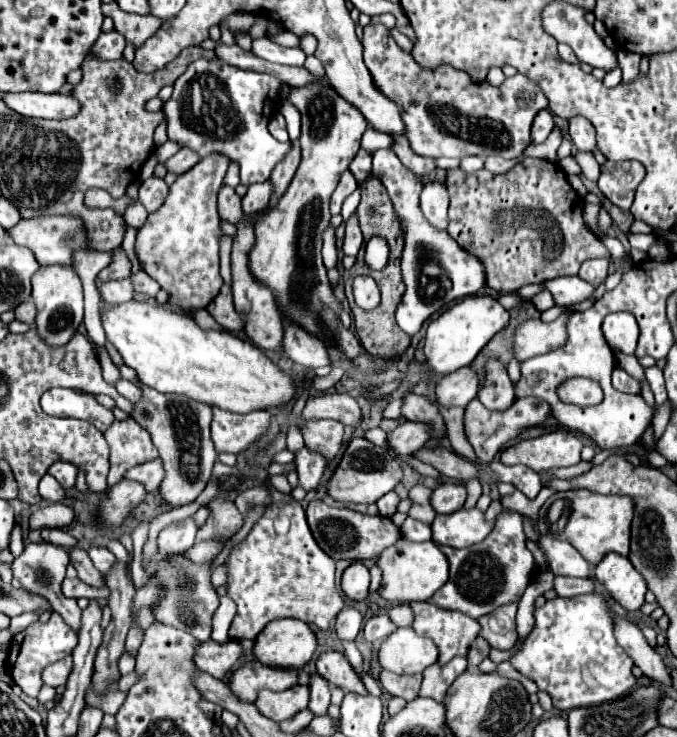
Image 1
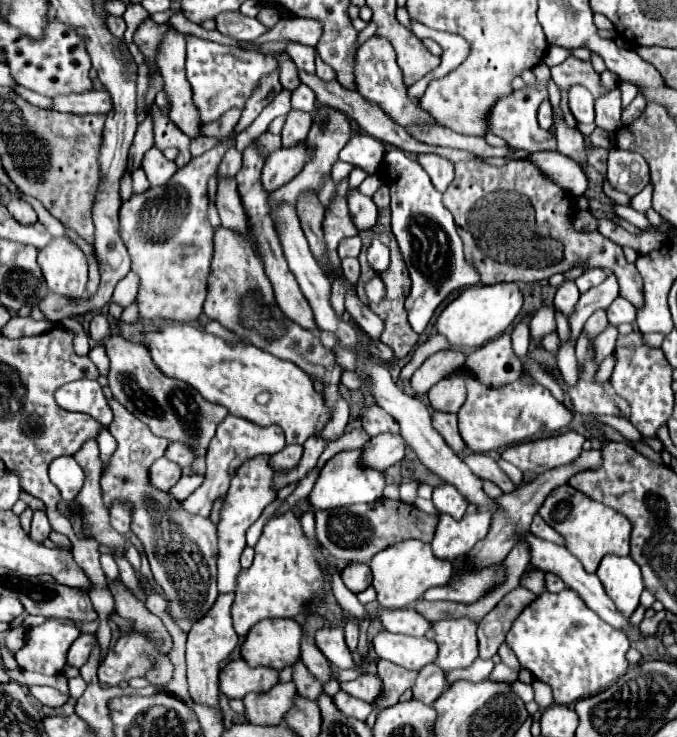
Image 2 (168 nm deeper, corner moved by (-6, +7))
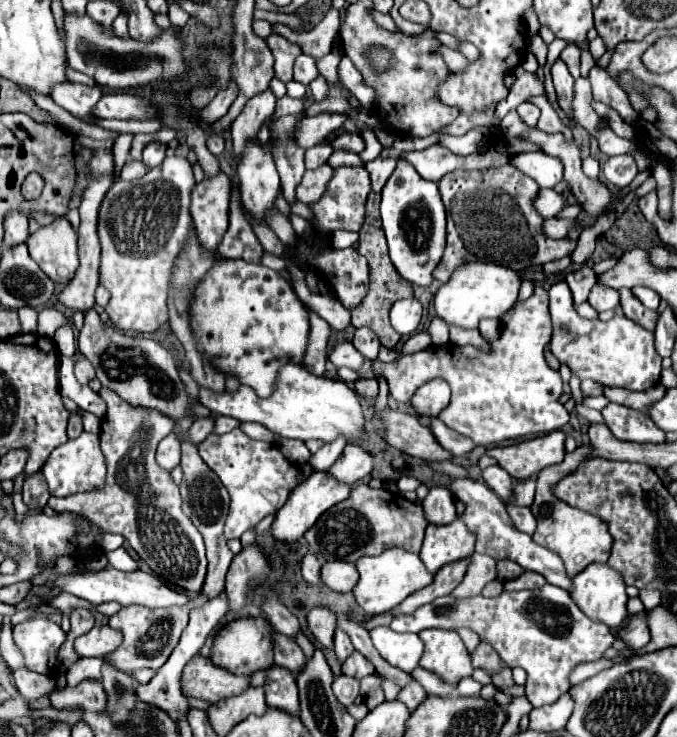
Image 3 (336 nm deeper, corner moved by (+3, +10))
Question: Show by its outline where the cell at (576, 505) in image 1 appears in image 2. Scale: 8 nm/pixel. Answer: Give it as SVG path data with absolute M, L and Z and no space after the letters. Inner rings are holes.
M562 485L562 487L554 489L538 513L554 531L558 531L564 537L566 549L574 557L580 559L580 563L584 565L584 569L588 573L596 571L596 567L600 565L604 555L608 555L608 553L628 555L628 551L630 551L628 549L630 531L632 531L630 521L622 513L618 513L586 495L580 495L580 491L574 491L574 487L570 487L570 485Z

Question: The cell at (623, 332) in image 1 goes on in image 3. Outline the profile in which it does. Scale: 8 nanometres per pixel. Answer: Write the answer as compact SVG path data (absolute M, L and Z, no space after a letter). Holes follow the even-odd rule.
M595 284L595 288L589 294L589 304L597 310L597 312L605 312L605 310L615 310L619 306L619 292L613 288L603 288L601 284Z

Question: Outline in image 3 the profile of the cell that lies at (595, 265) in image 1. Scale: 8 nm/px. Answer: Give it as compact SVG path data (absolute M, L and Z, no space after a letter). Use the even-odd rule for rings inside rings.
M583 264L583 266L573 268L573 270L565 276L565 282L569 284L569 288L571 288L571 292L573 292L575 304L581 304L581 302L587 300L591 288L595 286L597 274L595 274L595 270L593 270L591 266Z

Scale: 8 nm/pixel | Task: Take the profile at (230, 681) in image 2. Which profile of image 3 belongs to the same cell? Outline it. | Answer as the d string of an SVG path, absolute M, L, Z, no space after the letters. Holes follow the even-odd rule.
M193 656L183 670L181 690L185 696L195 696L209 702L219 702L245 692L251 686L249 676L237 676L227 668L213 664L209 658Z

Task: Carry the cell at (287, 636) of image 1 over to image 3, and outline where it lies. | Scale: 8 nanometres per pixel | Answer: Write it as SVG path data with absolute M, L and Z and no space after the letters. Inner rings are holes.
M239 618L229 624L225 624L217 638L215 646L211 650L211 660L223 668L231 668L231 672L239 674L253 674L257 670L269 670L273 666L273 626L263 618Z

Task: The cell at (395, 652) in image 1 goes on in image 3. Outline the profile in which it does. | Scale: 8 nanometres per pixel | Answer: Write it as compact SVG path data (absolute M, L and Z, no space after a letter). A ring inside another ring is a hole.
M387 626L371 630L371 640L377 652L403 672L413 672L423 654L423 642L417 634L397 634Z

